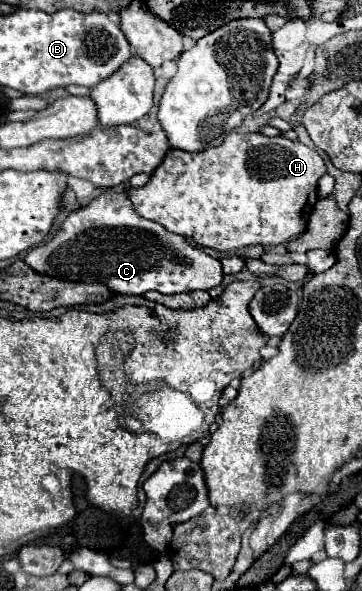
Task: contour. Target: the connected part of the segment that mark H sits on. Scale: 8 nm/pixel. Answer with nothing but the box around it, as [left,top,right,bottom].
[126,131,326,253]

